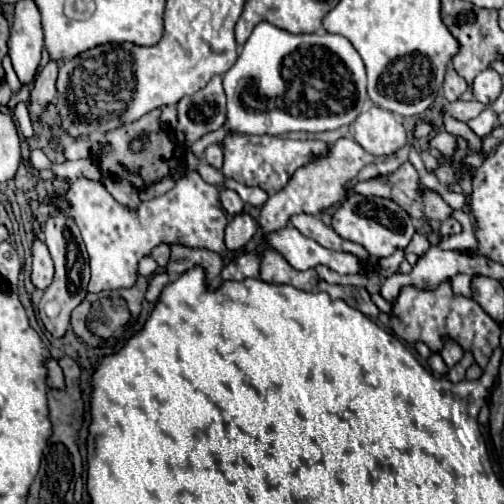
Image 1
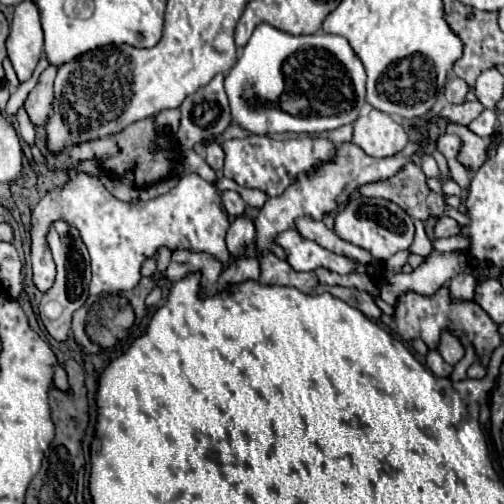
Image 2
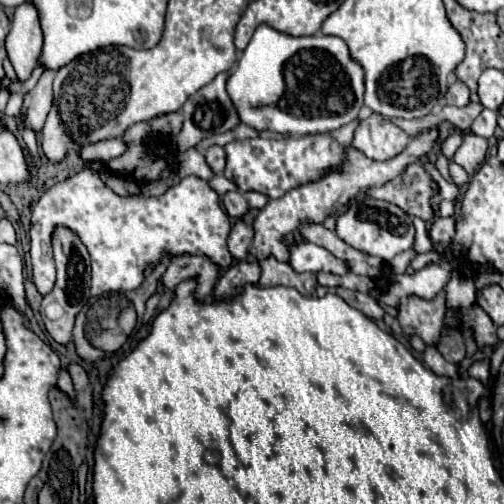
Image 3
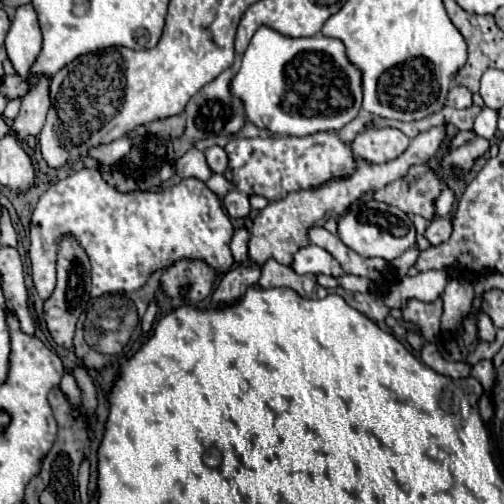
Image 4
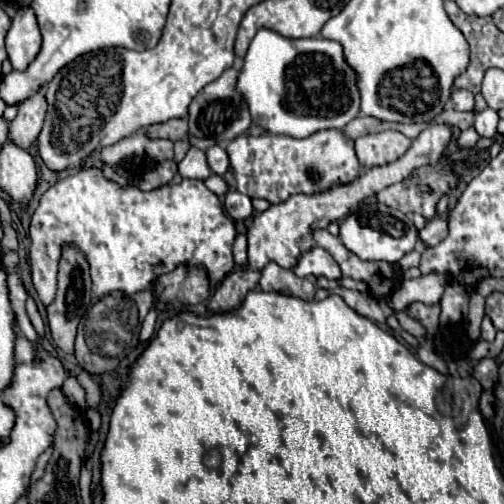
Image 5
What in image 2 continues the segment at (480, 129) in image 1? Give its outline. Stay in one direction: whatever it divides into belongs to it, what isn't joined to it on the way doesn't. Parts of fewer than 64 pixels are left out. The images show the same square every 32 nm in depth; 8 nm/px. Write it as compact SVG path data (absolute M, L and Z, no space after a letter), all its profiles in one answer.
M484 110L476 120L472 120L470 124L468 124L468 128L474 132L474 134L478 134L478 136L482 136L482 138L490 138L492 134L494 134L494 130L496 130L496 122L498 122L498 114L496 114L496 110Z

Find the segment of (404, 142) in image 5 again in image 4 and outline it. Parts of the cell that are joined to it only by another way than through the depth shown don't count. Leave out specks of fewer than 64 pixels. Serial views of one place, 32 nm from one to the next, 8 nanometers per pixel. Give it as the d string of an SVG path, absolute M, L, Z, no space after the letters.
M366 126L352 142L352 150L356 156L368 162L388 162L400 156L404 148L408 148L410 138L396 128L374 128Z

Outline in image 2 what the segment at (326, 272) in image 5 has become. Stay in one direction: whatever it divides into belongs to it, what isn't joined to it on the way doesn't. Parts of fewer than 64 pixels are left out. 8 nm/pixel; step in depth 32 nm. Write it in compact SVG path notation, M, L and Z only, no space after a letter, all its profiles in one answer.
M296 228L280 232L274 238L274 242L284 250L288 264L292 268L296 268L298 272L316 270L320 266L324 266L332 272L338 272L338 274L350 274L356 270L356 262L352 258L334 254L334 252L318 246L316 242L300 236Z

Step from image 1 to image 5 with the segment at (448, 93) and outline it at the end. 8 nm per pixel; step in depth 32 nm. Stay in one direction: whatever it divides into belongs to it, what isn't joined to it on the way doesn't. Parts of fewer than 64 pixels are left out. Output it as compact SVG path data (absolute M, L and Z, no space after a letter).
M452 90L450 106L454 110L474 110L474 96L468 90Z

